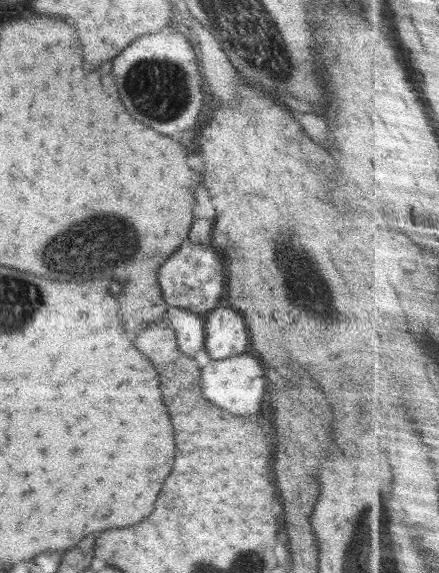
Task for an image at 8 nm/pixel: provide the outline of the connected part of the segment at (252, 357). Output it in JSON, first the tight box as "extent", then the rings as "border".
{"extent":[200,353,270,415],"border":[[[242,353],[224,360],[210,361],[200,369],[203,395],[210,403],[230,411],[234,415],[254,415],[259,412],[262,401],[267,398],[270,382],[262,368],[261,358],[257,354]]]}

